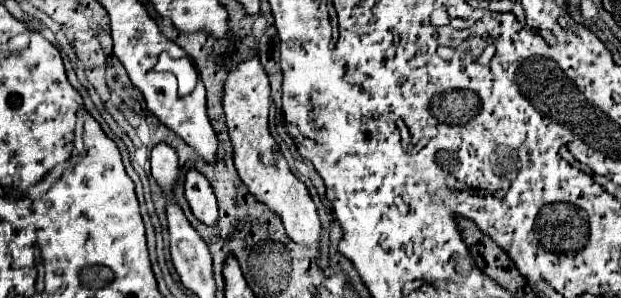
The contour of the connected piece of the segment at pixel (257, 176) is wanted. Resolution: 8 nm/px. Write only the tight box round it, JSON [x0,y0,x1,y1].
[222,56,322,250]

